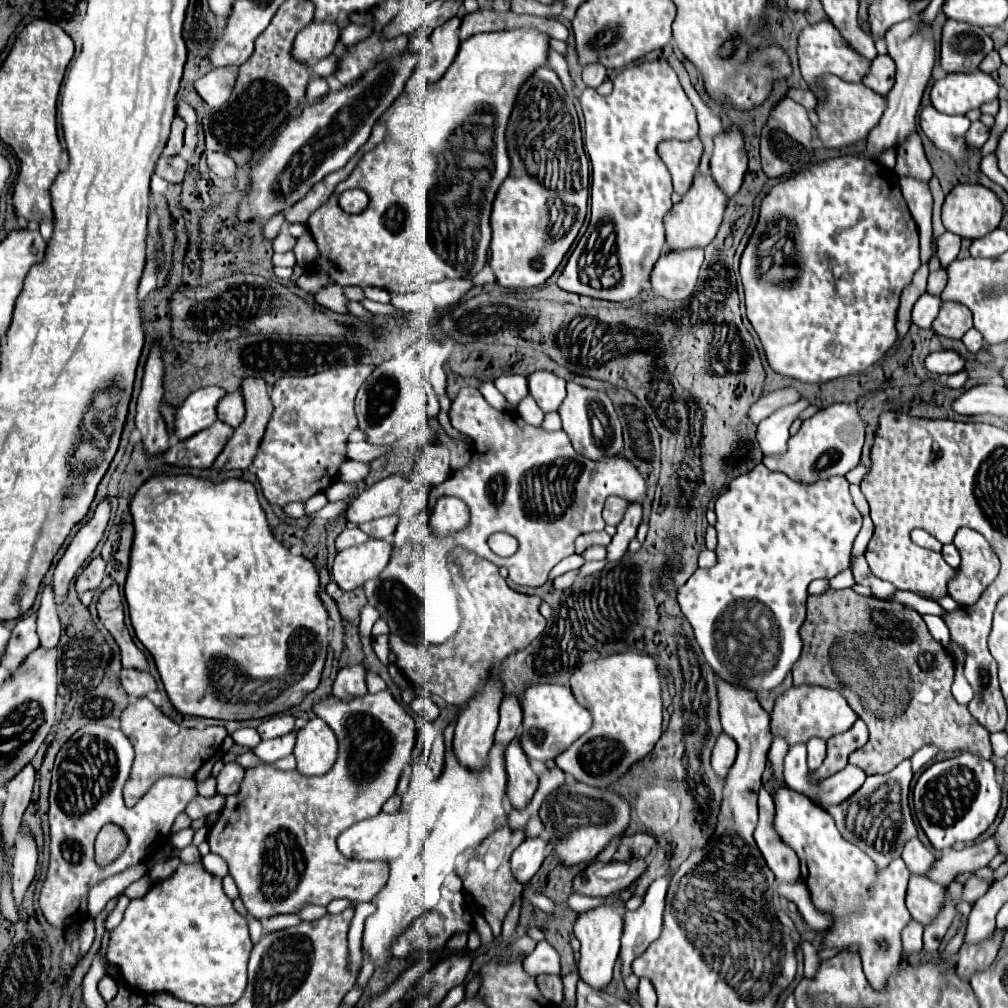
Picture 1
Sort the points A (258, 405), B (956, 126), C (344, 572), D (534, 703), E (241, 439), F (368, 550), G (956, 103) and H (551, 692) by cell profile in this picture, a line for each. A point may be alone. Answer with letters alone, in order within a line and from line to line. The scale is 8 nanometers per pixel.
A E
B
C F
D H
G

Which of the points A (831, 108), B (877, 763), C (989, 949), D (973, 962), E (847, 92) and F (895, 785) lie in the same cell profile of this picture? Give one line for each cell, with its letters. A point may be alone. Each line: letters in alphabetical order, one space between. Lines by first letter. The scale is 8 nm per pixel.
A E
B
C D
F

